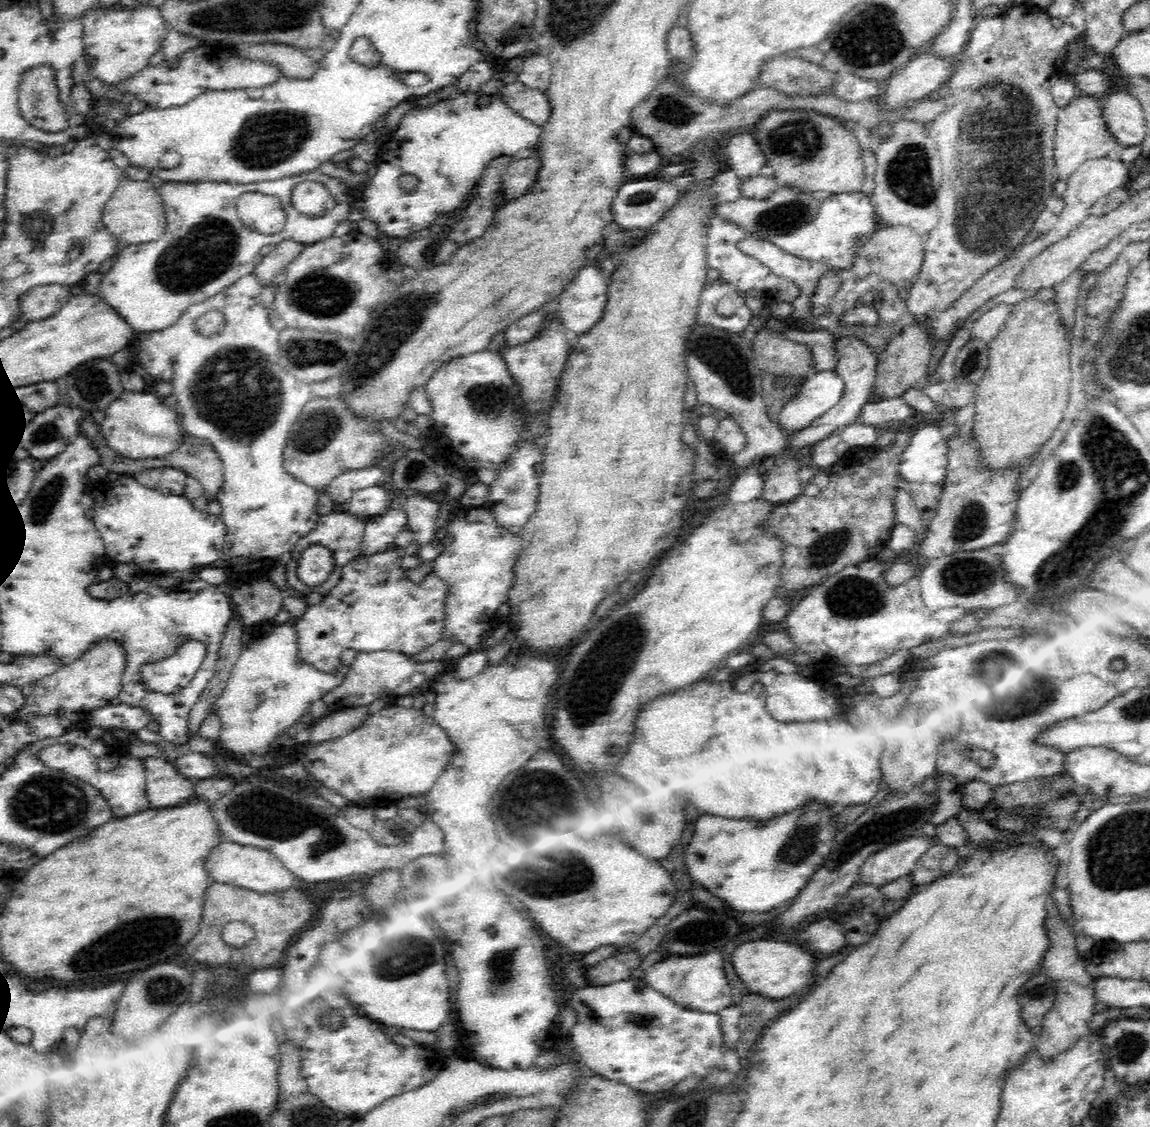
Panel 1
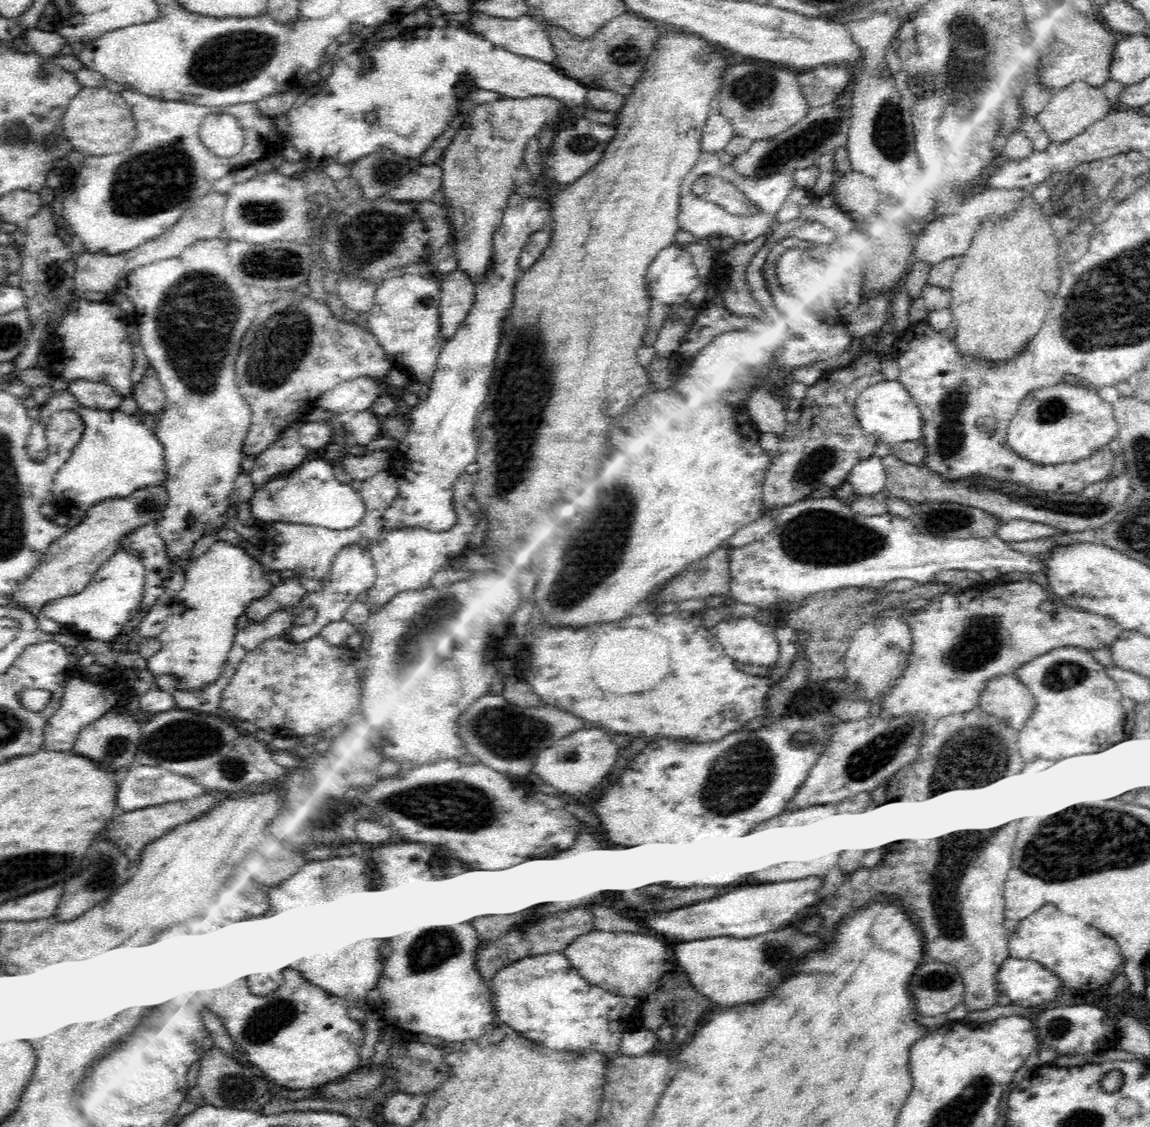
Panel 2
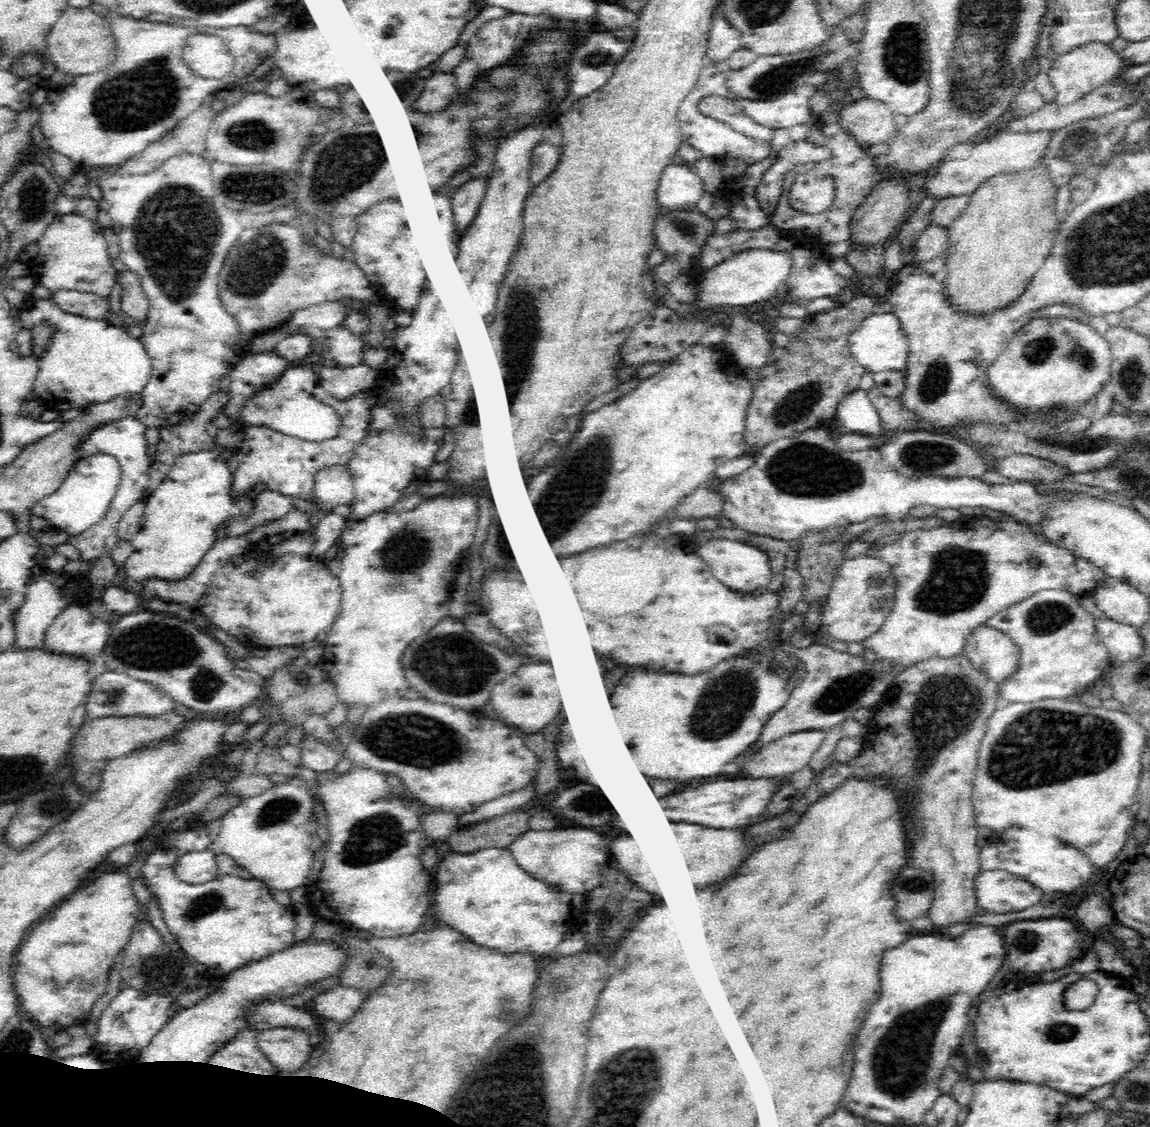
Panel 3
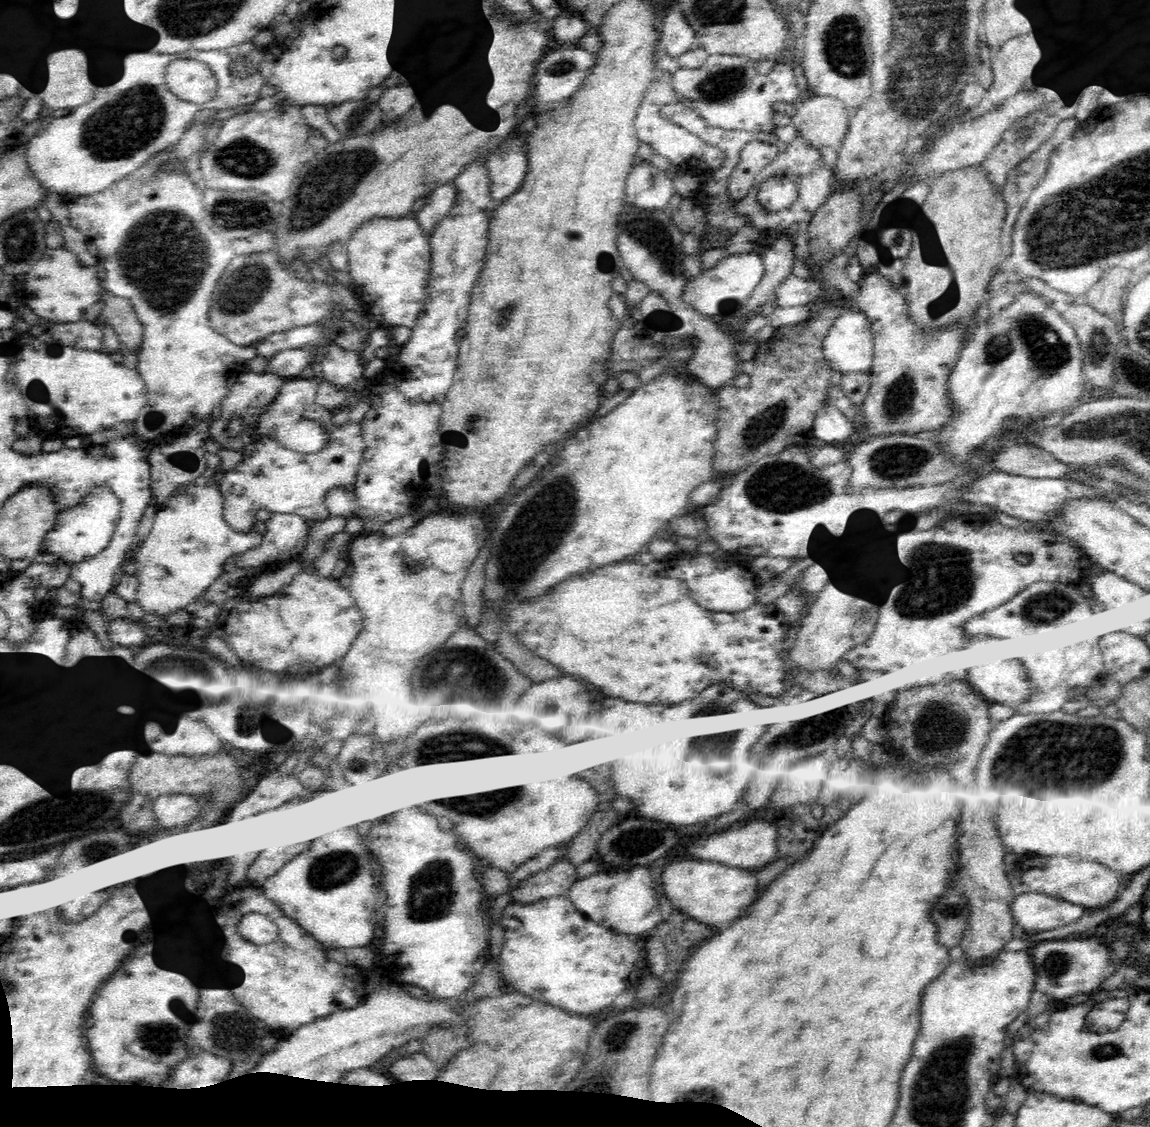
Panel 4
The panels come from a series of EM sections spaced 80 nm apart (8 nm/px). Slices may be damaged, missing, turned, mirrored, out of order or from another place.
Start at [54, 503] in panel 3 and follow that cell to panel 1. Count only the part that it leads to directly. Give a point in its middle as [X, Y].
[169, 675]

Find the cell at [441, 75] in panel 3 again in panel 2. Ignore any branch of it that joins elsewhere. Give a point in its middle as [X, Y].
[424, 182]

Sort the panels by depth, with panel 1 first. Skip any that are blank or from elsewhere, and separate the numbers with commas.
1, 4, 3, 2

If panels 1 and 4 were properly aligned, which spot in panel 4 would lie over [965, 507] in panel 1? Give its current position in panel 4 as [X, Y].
[890, 392]

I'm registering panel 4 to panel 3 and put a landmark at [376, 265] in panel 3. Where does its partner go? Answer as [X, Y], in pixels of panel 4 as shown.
[366, 276]

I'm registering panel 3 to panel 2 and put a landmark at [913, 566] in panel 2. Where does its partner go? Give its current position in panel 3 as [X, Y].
[899, 500]

